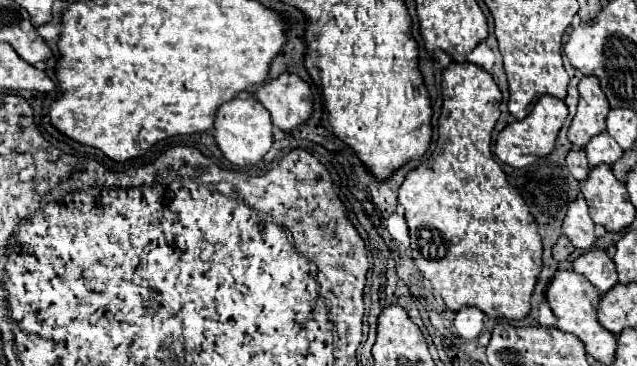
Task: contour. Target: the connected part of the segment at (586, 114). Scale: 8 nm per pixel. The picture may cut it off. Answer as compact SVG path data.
M583 77L579 83L577 115L567 131L569 141L577 149L583 149L591 137L605 131L607 115L609 115L609 103L605 103L605 95L601 95L597 79Z

